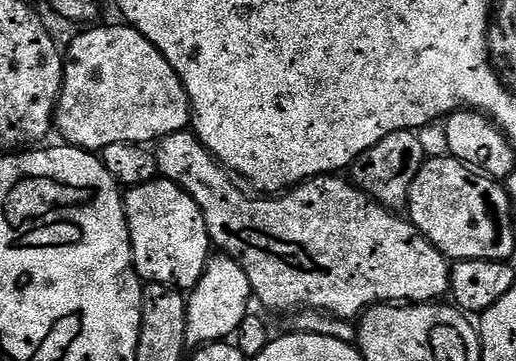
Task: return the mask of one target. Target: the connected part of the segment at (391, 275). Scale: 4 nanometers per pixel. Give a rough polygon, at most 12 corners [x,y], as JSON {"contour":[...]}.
{"contour":[[171,134],[160,175],[264,311],[438,303],[452,263],[346,177],[256,196]]}

